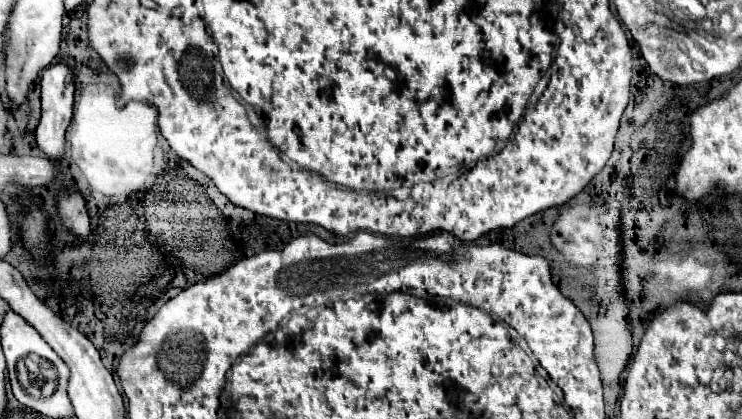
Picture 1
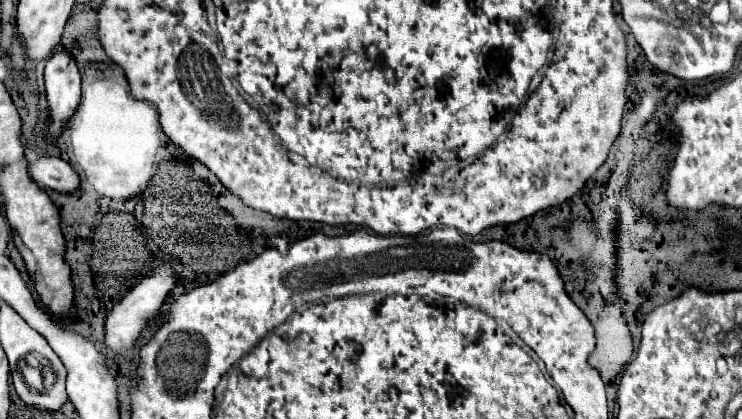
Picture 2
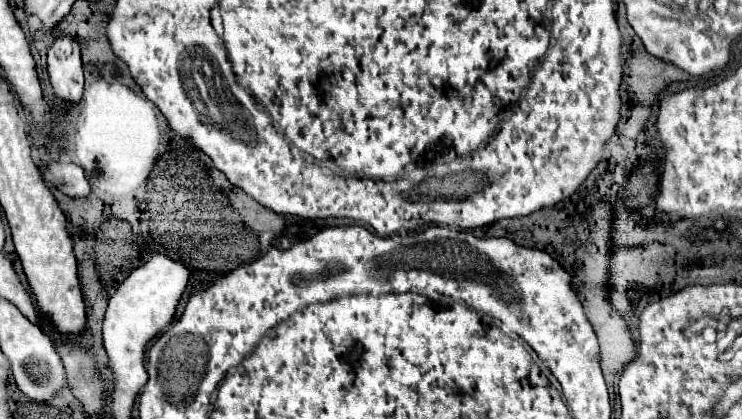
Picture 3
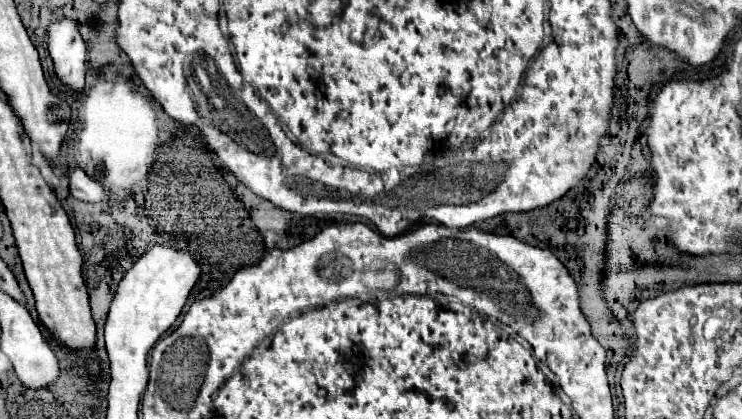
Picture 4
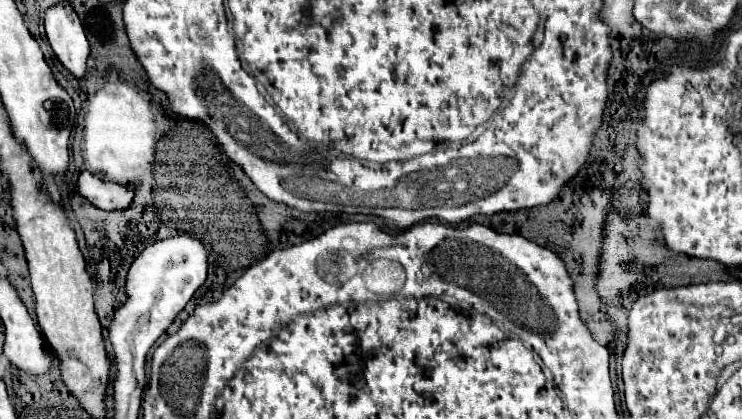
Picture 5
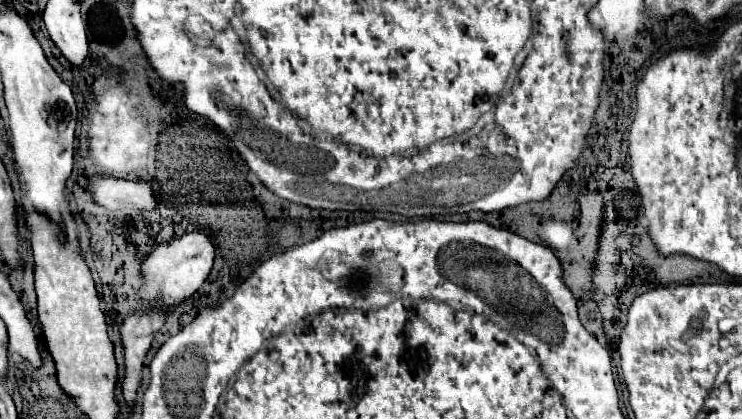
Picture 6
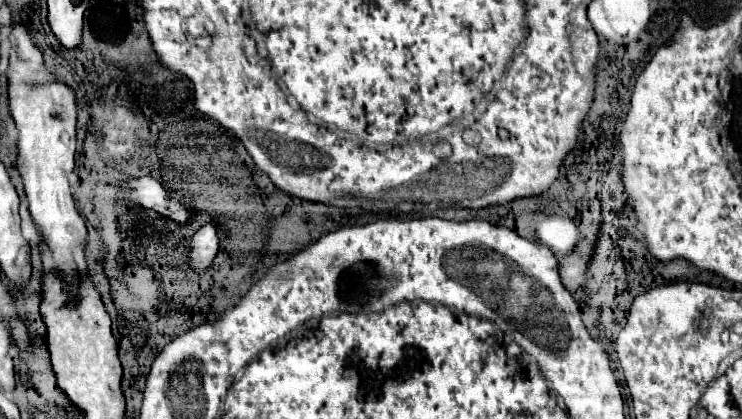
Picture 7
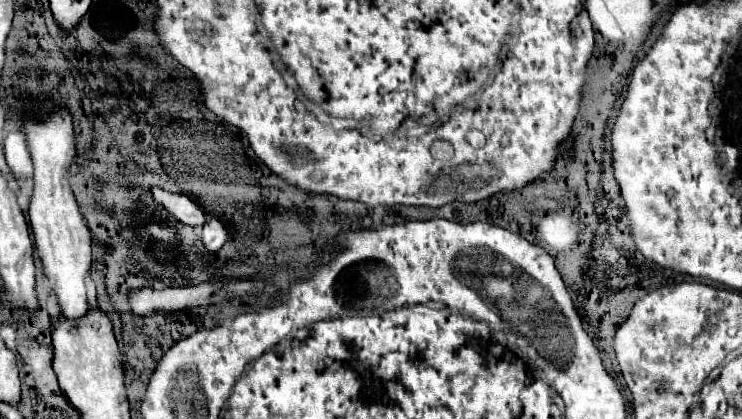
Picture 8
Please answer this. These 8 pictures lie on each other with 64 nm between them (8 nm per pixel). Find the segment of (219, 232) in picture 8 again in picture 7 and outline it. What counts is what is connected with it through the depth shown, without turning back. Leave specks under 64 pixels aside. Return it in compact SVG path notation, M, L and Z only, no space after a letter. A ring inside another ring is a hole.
M204 224L192 238L190 238L190 248L192 248L192 256L190 256L190 262L188 266L194 270L194 272L204 272L218 248L220 248L220 236L218 236L218 228L216 224Z

